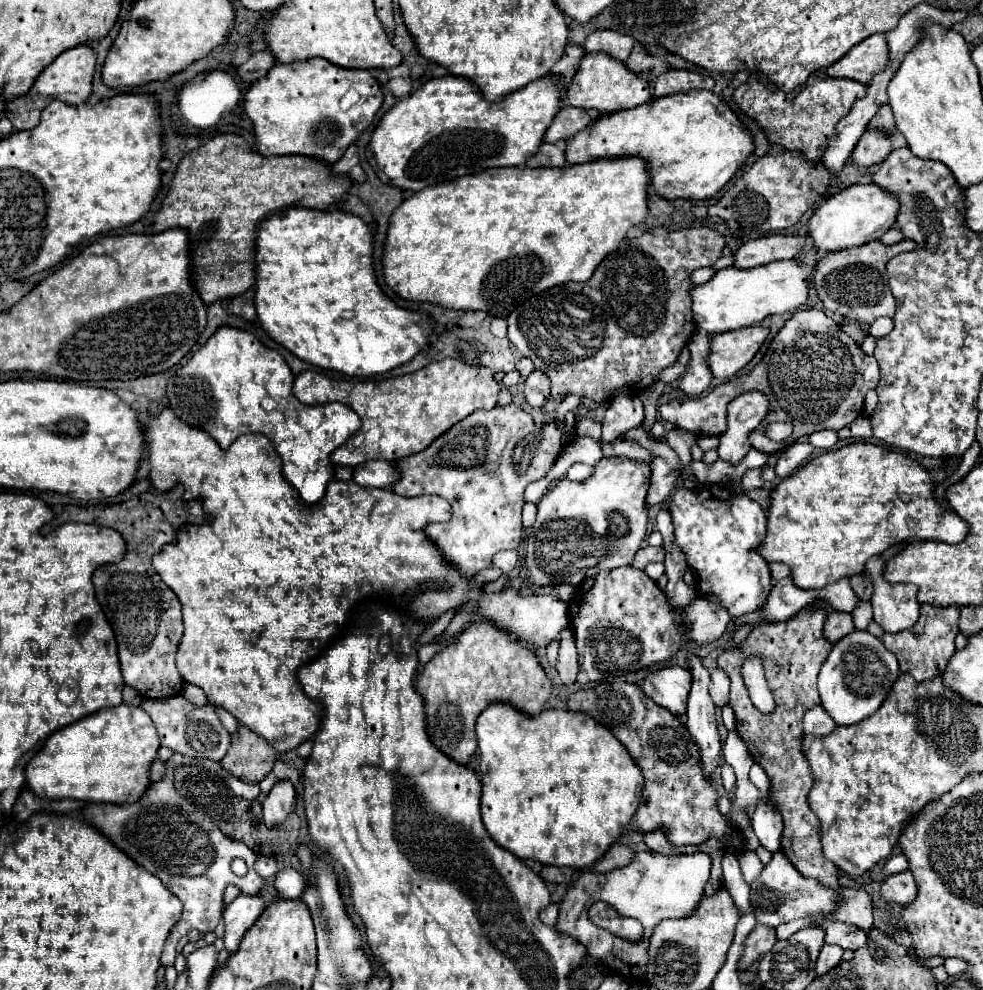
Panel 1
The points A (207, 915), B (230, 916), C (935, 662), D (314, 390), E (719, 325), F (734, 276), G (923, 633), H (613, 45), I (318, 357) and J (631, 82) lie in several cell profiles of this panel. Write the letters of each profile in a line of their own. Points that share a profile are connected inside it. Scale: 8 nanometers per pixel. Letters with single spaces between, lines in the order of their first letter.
A
B
C G
D
E F
H
I
J

